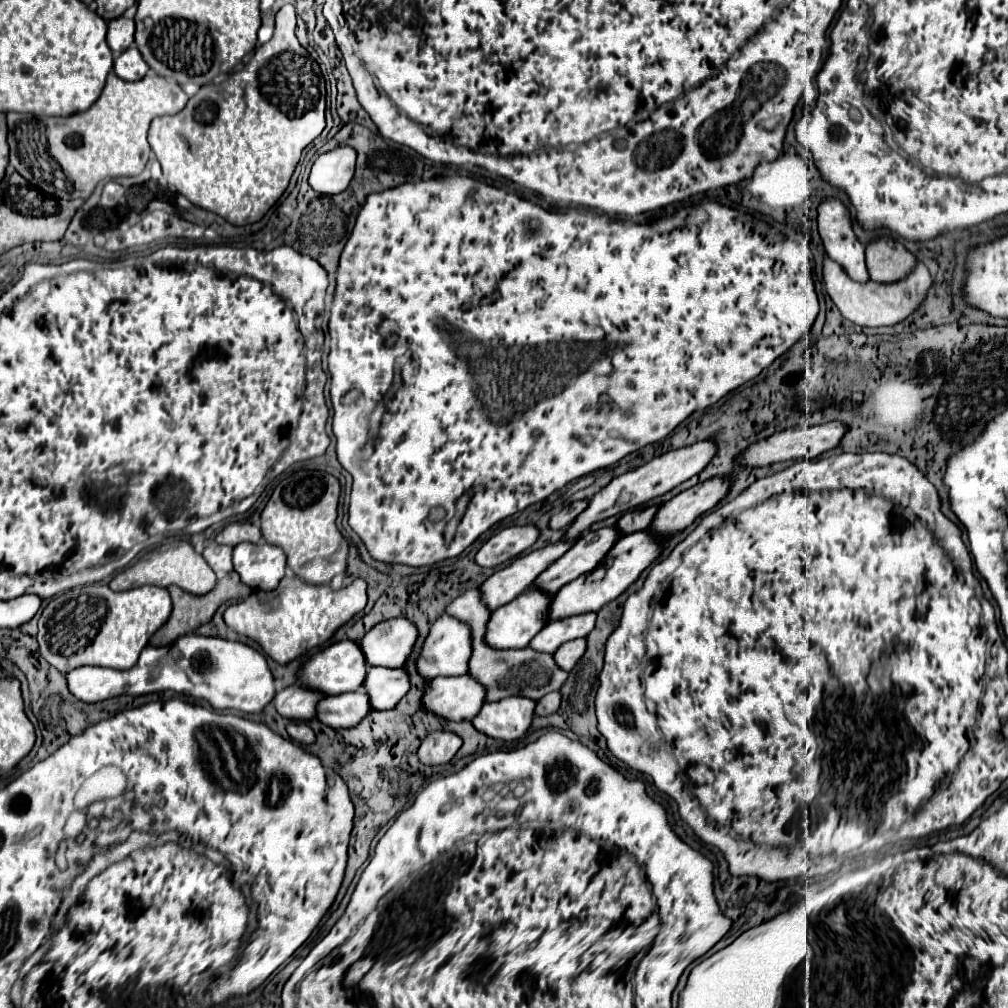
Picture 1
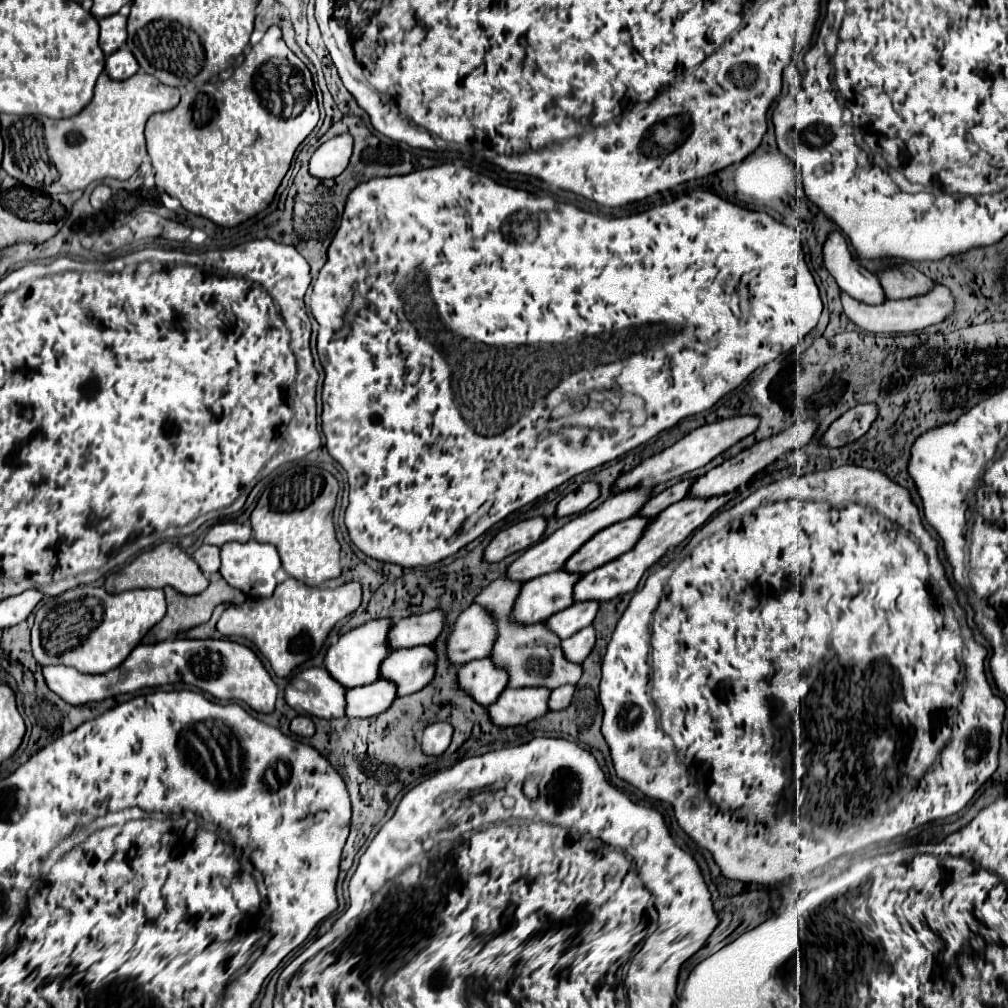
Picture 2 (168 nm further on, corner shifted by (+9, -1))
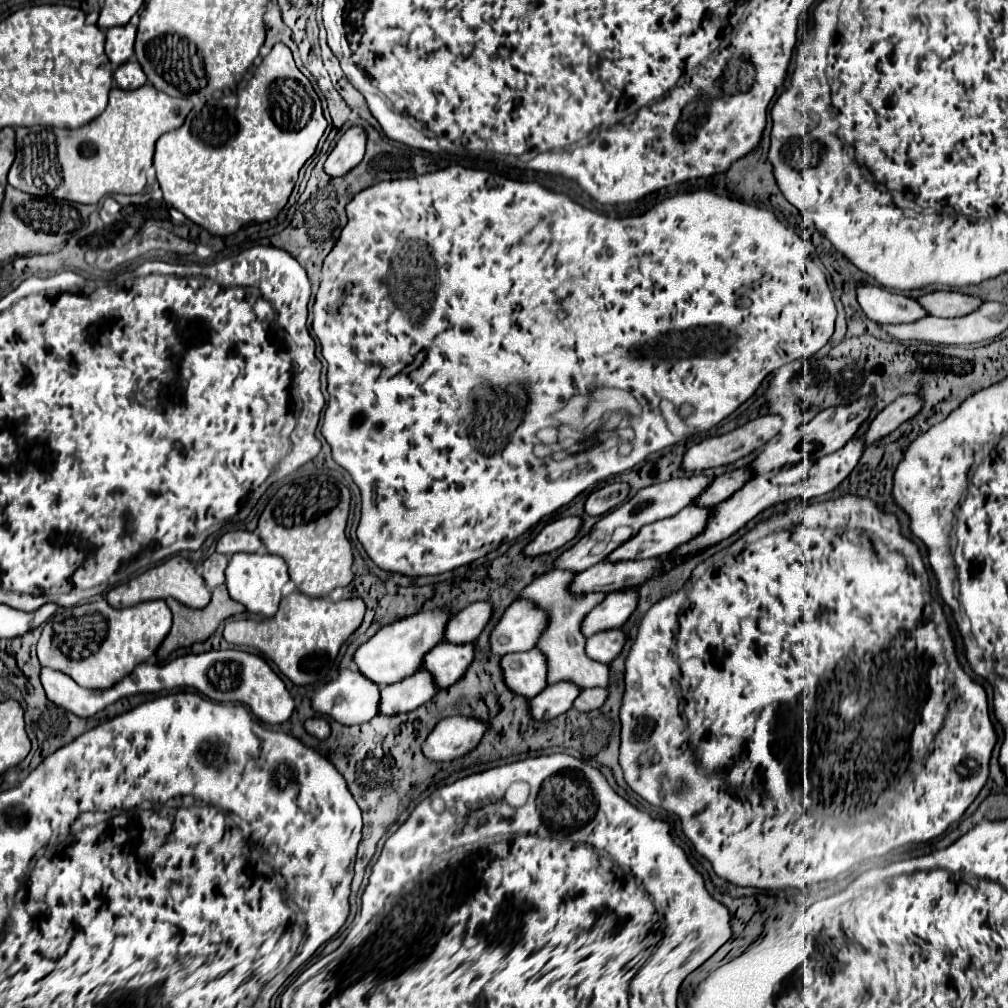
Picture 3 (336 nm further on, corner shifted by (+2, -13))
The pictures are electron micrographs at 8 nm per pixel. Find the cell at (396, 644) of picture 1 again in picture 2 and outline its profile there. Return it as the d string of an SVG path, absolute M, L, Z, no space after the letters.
M441 610L403 618L393 624L389 632L389 646L393 646L391 650L397 650L397 648L433 644L441 636L445 626L447 618L445 614L441 614Z

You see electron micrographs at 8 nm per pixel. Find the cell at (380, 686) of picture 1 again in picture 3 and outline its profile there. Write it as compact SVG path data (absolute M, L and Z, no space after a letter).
M440 642L422 658L420 670L430 672L438 690L444 690L464 674L472 658L472 644L456 646L450 642Z

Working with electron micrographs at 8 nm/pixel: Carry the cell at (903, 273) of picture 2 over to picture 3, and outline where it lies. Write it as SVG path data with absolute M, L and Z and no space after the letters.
M930 292L924 294L920 298L916 298L916 302L930 314L930 316L942 316L942 318L952 318L952 316L964 316L972 310L976 310L982 300L974 298L974 296L966 296L960 292Z

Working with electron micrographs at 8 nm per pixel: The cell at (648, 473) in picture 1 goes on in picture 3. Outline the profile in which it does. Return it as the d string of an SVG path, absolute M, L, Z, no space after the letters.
M760 416L756 420L750 420L748 424L722 434L722 436L714 436L714 438L706 438L700 444L694 444L690 450L686 450L684 458L682 458L682 470L684 472L702 472L708 468L716 468L716 466L724 466L724 464L732 464L736 460L740 460L742 456L754 452L756 448L764 446L770 438L774 438L780 432L782 426L782 418L780 416Z

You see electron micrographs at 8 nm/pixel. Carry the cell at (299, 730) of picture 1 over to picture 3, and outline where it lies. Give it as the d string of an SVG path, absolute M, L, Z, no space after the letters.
M310 718L310 720L306 720L304 728L306 728L306 732L310 736L314 736L318 740L326 740L328 734L330 734L330 726L328 726L328 722L324 718Z

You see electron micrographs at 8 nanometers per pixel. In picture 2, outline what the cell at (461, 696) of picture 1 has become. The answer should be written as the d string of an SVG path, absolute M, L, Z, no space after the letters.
M491 658L473 660L459 670L461 688L467 690L483 706L497 702L497 698L505 692L507 682L507 670L497 666Z

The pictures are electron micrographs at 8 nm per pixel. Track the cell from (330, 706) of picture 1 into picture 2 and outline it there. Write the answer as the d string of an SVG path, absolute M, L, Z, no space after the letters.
M377 680L367 686L357 686L347 692L347 716L367 718L385 712L397 698L395 682Z

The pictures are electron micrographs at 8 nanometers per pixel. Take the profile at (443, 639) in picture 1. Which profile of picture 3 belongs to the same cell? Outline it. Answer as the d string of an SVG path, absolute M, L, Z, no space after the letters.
M514 600L490 634L490 652L506 656L512 652L532 650L546 626L546 614L532 602Z

